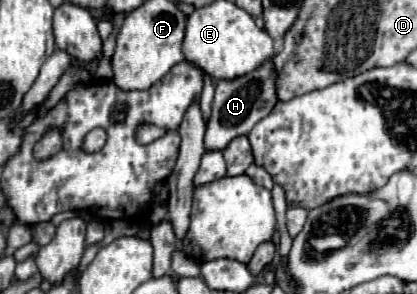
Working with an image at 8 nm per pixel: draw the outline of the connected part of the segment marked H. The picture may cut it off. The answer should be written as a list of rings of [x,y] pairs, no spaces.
[[[265,62],[253,72],[233,78],[233,80],[221,80],[215,84],[215,100],[213,100],[213,114],[207,122],[207,132],[205,132],[205,150],[225,150],[231,140],[239,136],[247,136],[251,128],[265,118],[275,104],[279,102],[277,98],[277,72],[273,62]]]

